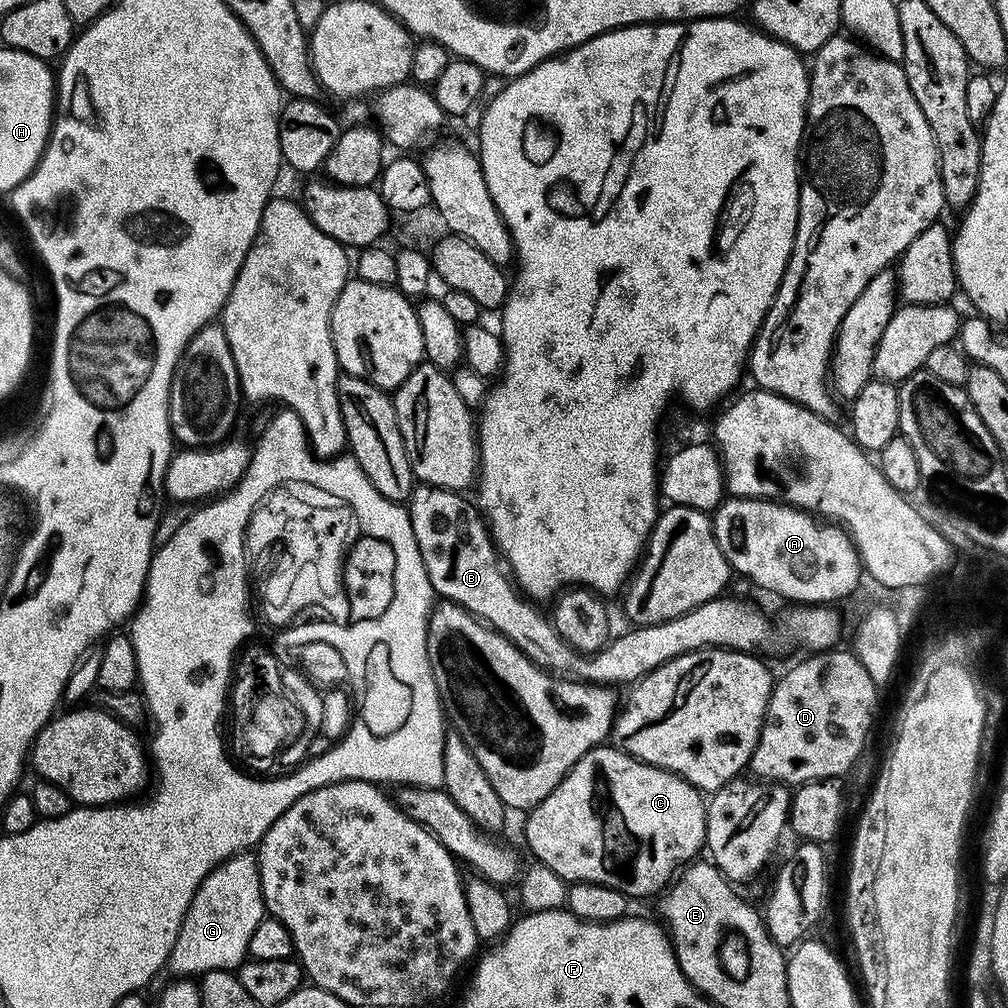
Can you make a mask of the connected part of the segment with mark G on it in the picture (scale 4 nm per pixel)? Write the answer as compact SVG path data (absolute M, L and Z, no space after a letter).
M242 851L236 856L230 857L229 860L224 860L198 886L198 890L186 910L184 920L180 924L178 938L174 938L174 946L168 955L167 971L172 971L172 976L176 978L199 978L204 973L214 970L231 972L239 969L248 956L250 934L254 934L258 922L262 922L265 915L260 868L256 864L255 855Z

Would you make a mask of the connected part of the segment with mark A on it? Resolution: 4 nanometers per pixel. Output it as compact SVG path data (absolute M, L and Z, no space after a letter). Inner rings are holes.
M727 497L723 503L715 509L711 515L712 529L715 534L715 541L718 542L719 549L722 550L723 557L733 568L733 571L746 578L750 578L758 587L772 592L778 596L782 596L796 604L834 604L836 600L840 600L850 595L858 586L860 576L863 575L863 565L860 562L860 556L857 553L856 545L852 543L848 533L839 525L831 522L821 522L817 517L811 513L798 509L788 504L781 504L775 500L754 499L752 497Z

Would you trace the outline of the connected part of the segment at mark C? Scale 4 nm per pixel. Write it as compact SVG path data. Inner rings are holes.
M597 746L591 748L582 758L578 758L578 762L574 762L574 766L565 774L564 779L558 782L558 786L554 786L554 790L550 790L550 794L546 794L546 798L542 798L542 802L538 802L532 807L528 814L524 836L527 851L532 851L534 854L532 856L537 861L545 863L554 874L560 876L565 882L601 884L602 886L619 888L625 896L635 898L635 896L648 896L651 892L657 891L656 893L659 893L677 875L678 870L683 869L685 865L697 859L705 851L707 813L708 805L705 793L694 787L690 782L683 780L678 774L642 762L631 756L630 753L623 752L621 748Z

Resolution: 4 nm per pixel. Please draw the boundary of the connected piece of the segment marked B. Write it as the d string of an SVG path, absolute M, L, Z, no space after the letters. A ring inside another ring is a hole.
M417 483L408 495L408 524L412 527L412 536L416 539L416 548L420 551L419 563L426 570L430 578L430 586L437 597L451 602L457 608L465 608L469 614L476 617L489 628L495 628L500 635L507 638L515 646L517 653L528 656L533 664L543 668L544 671L555 674L566 680L579 680L586 684L603 684L617 686L616 684L631 685L640 677L652 672L656 668L669 664L687 652L697 652L699 648L731 648L733 652L746 652L749 654L765 654L764 652L788 652L799 644L805 644L808 650L828 650L837 642L840 636L840 616L832 606L792 606L789 612L780 616L780 621L775 624L766 613L744 600L734 600L729 594L721 594L716 599L698 606L693 612L682 614L673 620L661 624L645 624L643 626L629 627L625 636L613 639L604 645L599 652L585 654L576 652L561 638L547 615L539 612L533 601L525 598L520 589L516 587L511 575L506 571L498 549L492 543L488 525L477 505L468 500L463 500L460 492L451 492L448 488L433 488L431 484Z

